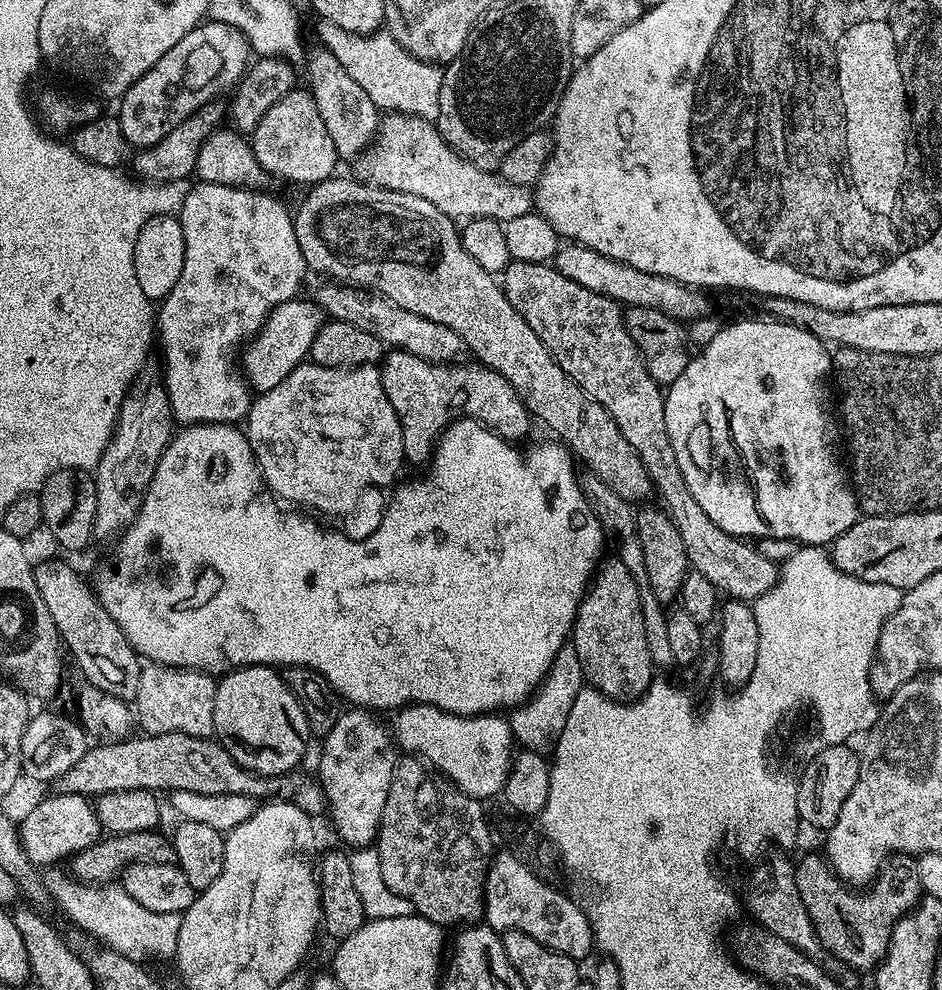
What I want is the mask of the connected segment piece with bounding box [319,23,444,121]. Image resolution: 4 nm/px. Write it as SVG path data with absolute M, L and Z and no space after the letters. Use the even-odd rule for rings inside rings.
M321 23L319 27L320 36L324 39L321 40L323 47L328 48L342 66L346 66L346 74L350 74L350 78L354 78L354 82L358 82L366 94L370 94L370 102L374 102L377 109L435 121L438 94L444 77L437 65L414 58L387 30L356 36L333 24Z

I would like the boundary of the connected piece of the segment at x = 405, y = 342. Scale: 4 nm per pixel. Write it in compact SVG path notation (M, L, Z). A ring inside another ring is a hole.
M335 282L325 283L312 293L312 299L325 313L335 320L343 320L356 312L354 323L366 334L378 338L381 344L392 350L409 352L418 358L430 361L431 364L451 364L465 355L466 349L462 338L450 330L450 326L442 326L438 322L430 322L430 318L422 318L418 314L410 314L410 310L402 310L402 306L391 302L379 294L367 290L352 291Z

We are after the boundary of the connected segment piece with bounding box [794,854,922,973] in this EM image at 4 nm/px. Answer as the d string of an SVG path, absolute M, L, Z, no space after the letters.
M903 854L889 855L876 879L864 891L857 890L839 879L823 855L804 856L800 861L798 859L795 861L794 867L798 890L802 894L802 902L806 902L806 914L810 914L810 922L814 922L814 930L820 939L821 949L826 950L832 956L837 956L842 963L849 964L850 967L857 968L860 972L871 973L879 965L884 955L888 953L892 927L896 925L897 920L904 917L905 912L909 912L920 901L922 895L916 860Z

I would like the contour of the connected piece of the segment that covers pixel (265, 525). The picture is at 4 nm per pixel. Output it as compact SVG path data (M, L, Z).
M467 418L454 420L444 429L440 439L436 442L432 459L426 468L428 477L425 480L412 480L409 484L402 485L397 490L396 497L389 502L388 509L384 512L384 517L377 522L376 529L365 540L347 540L340 532L323 532L314 521L303 520L302 517L295 516L295 514L300 514L292 510L285 510L277 503L272 491L265 484L264 477L260 475L260 467L257 466L256 459L252 456L252 447L247 435L237 425L190 424L181 427L173 435L172 439L168 441L166 450L158 462L158 470L154 470L154 478L150 478L150 490L146 490L146 498L142 502L142 510L136 515L136 521L124 531L123 536L120 537L115 545L115 548L117 547L116 561L113 562L112 568L106 569L97 580L94 580L96 597L102 602L106 614L110 614L110 618L114 618L114 622L118 622L118 630L122 630L122 634L126 634L126 638L130 642L132 649L136 651L136 655L154 664L169 664L171 668L195 668L198 672L207 672L209 674L227 674L238 668L251 668L254 664L263 664L265 666L301 664L304 668L312 668L318 674L322 674L322 678L326 678L330 682L330 686L336 691L337 697L343 698L345 701L348 699L347 703L349 705L365 710L381 710L380 708L399 710L413 702L438 706L442 711L449 712L455 716L496 714L504 710L500 708L512 710L517 705L523 704L535 692L550 670L551 663L554 662L554 658L560 648L569 643L572 624L576 620L576 612L580 608L580 603L584 601L584 594L588 591L590 581L593 579L602 557L605 555L603 552L606 533L604 527L600 524L600 520L593 512L592 506L588 502L588 497L584 495L581 477L579 475L576 477L576 472L572 469L574 456L564 444L557 442L555 439L549 439L545 444L536 444L533 448L526 449L524 456L520 456L519 450L516 449L519 447L513 446L509 441L503 440L501 436L489 432L477 420L469 420Z

